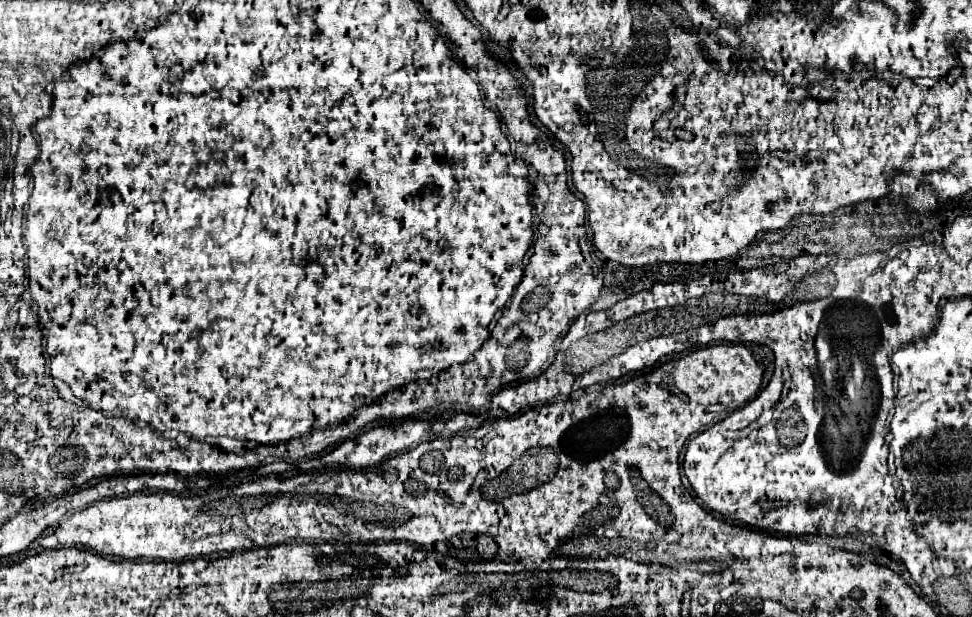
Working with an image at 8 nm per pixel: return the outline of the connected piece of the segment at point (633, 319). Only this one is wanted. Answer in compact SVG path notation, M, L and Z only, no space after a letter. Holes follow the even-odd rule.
M666 282L666 286L652 286L650 290L626 296L608 310L582 314L564 336L556 360L533 381L495 394L491 408L512 408L514 413L537 401L549 402L560 394L570 396L572 392L592 384L610 384L628 372L650 368L664 356L678 354L670 352L670 340L674 340L674 336L682 336L682 330L686 328L702 326L700 306L698 290L680 290L678 282ZM670 332L680 334L666 336Z

